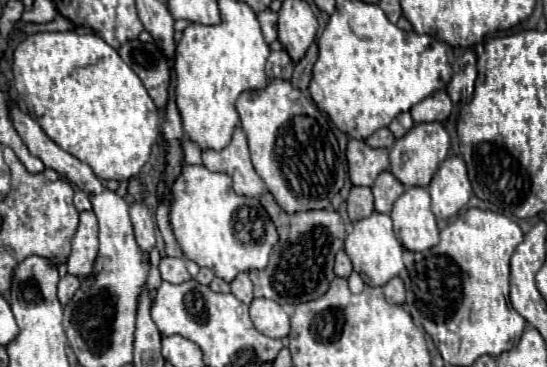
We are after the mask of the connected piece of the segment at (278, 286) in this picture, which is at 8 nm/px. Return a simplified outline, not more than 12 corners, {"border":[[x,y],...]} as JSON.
{"border":[[261,204],[279,232],[255,296],[303,304],[333,282],[345,224],[337,210],[287,214]]}

